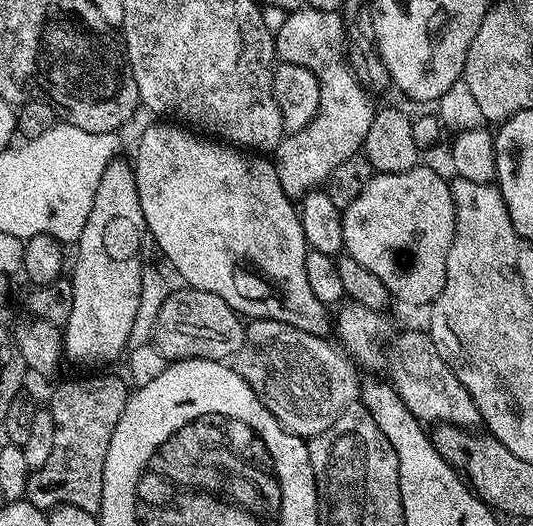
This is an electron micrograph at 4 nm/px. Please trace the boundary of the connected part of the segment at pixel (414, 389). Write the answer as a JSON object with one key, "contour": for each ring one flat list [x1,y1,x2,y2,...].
{"contour":[[422,331,406,332,400,337,397,335,389,347,386,360,387,358,390,372,388,378,391,385,408,404,409,411,418,419,428,424,458,426,466,429,475,429,481,423,476,402,460,384,459,378,448,364,445,364,429,333]]}

